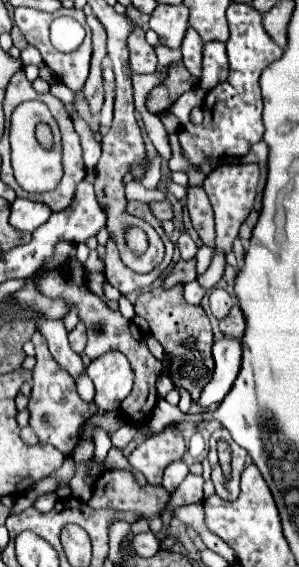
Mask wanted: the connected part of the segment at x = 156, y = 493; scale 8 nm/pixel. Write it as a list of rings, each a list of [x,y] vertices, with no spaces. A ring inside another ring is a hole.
[[[106,470],[92,488],[92,498],[88,506],[92,508],[112,508],[118,512],[138,512],[142,516],[156,516],[156,528],[152,532],[162,530],[160,514],[166,510],[170,502],[170,492],[162,486],[138,486],[134,476],[128,470]]]

